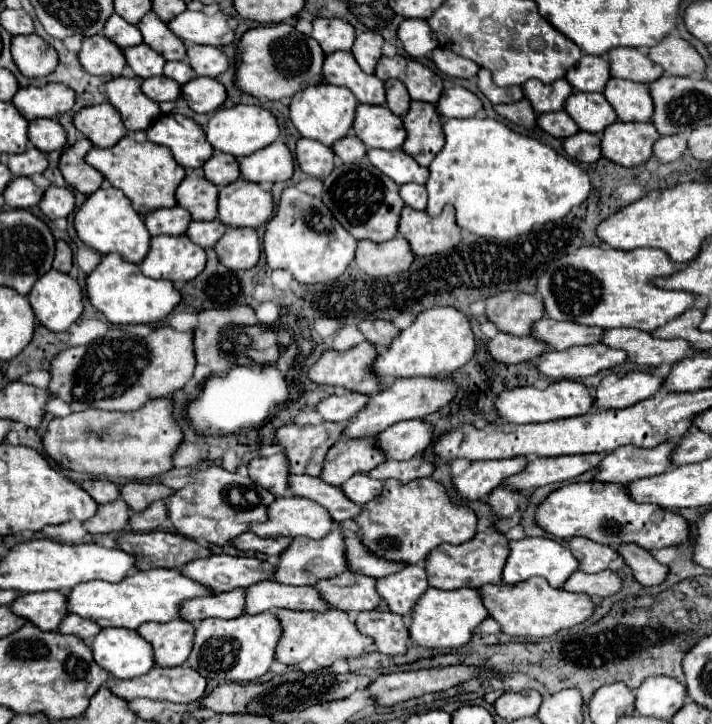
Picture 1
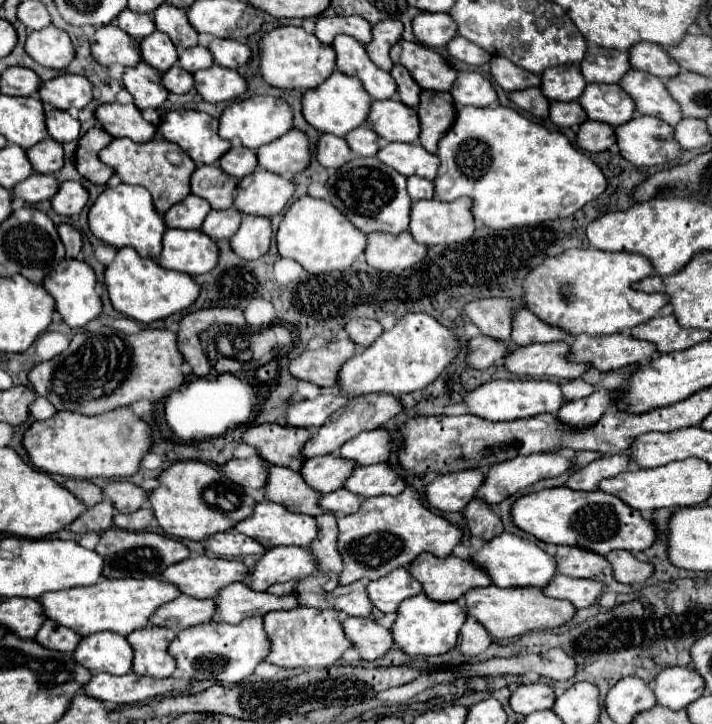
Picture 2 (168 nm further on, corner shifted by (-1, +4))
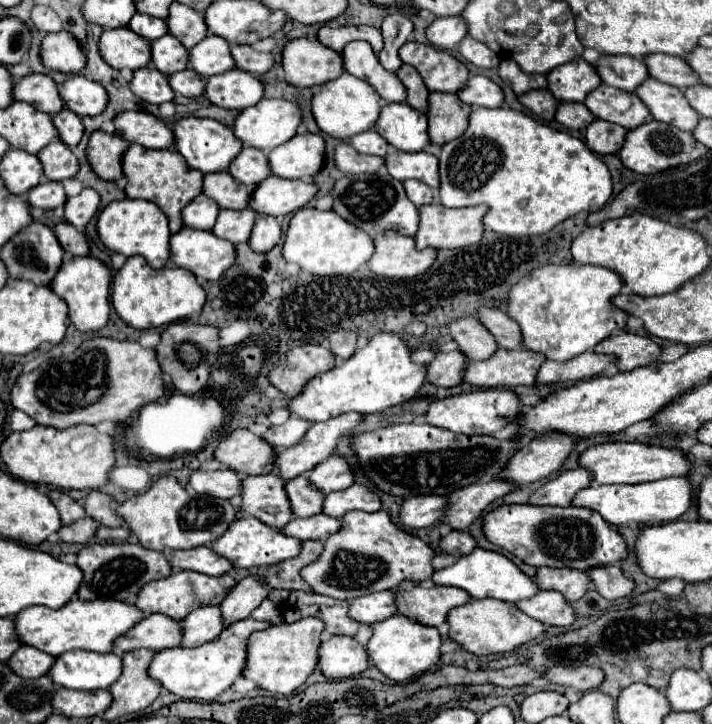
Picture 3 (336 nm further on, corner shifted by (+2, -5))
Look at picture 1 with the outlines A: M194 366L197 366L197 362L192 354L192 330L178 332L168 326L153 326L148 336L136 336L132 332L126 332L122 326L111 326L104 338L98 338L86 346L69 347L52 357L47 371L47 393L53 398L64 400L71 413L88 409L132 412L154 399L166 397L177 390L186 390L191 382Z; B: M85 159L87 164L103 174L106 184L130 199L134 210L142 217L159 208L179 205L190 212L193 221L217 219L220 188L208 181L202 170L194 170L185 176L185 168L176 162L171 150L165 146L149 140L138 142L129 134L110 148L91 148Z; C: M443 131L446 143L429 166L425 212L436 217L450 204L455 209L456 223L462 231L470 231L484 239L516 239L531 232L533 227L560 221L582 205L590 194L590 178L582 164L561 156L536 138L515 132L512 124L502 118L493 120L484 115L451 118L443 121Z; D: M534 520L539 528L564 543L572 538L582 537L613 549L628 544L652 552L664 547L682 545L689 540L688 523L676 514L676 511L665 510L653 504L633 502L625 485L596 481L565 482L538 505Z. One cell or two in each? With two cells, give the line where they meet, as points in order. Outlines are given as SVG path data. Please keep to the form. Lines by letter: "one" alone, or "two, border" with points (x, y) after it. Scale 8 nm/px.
A: one
B: two, border (185, 176), (175, 189), (177, 204)
C: one
D: one

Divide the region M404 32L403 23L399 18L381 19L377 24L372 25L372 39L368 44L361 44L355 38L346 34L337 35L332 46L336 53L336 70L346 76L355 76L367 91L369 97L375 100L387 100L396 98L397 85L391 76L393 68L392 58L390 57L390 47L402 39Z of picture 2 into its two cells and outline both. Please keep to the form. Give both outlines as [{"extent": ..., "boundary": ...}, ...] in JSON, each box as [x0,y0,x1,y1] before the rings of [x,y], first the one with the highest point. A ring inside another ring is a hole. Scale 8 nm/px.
[{"extent":[364,17,403,71],"boundary":[[[385,17],[372,25],[372,39],[364,48],[375,66],[381,70],[391,71],[394,64],[390,57],[390,47],[402,39],[403,32],[403,23],[399,18]]]},{"extent":[332,34,397,100],"boundary":[[[346,34],[337,35],[332,46],[336,53],[336,70],[346,76],[355,76],[375,100],[396,98],[397,85],[390,71],[381,70],[369,58],[364,44]]]}]

